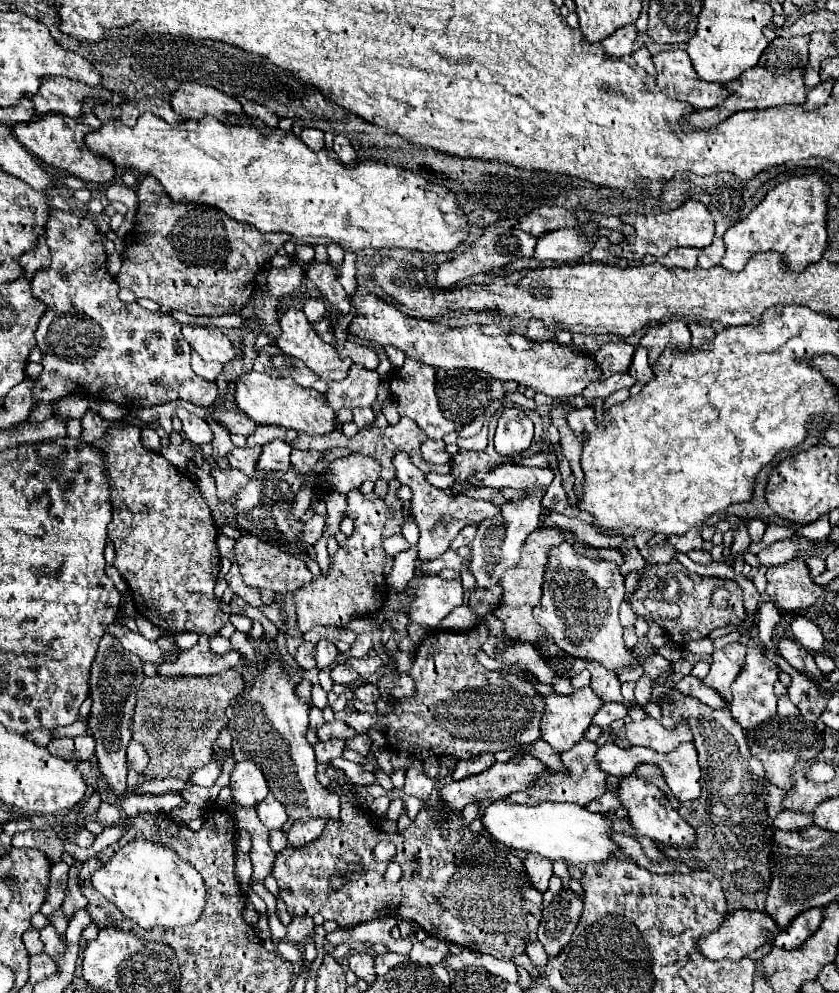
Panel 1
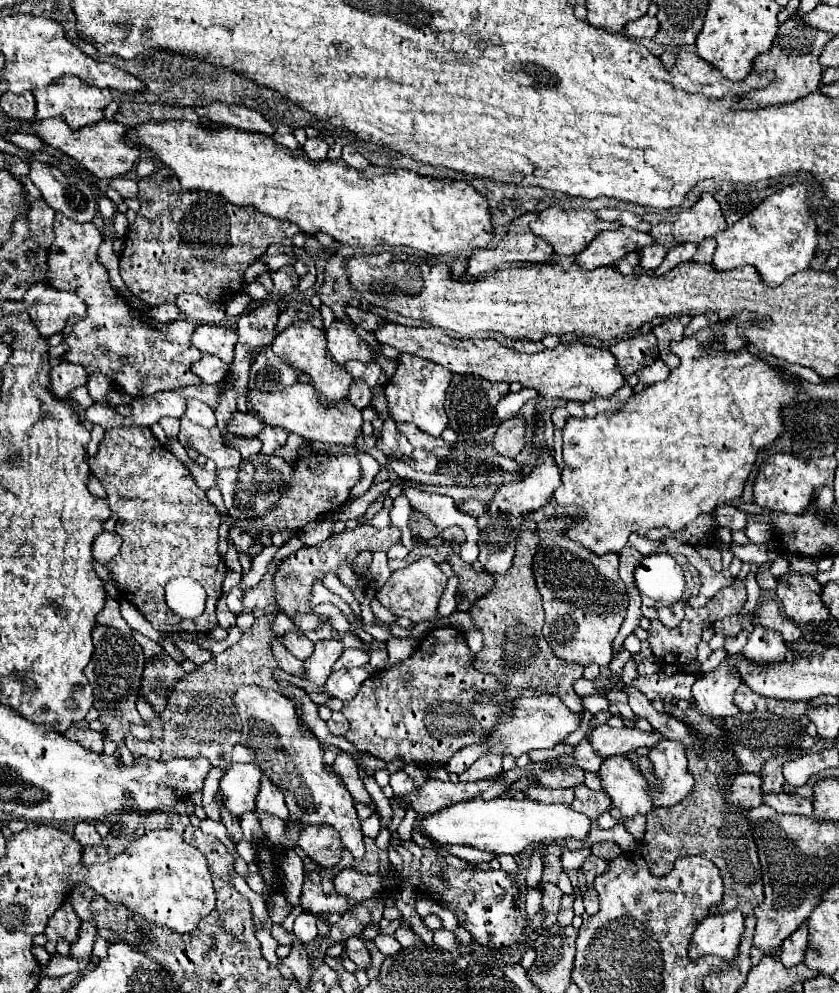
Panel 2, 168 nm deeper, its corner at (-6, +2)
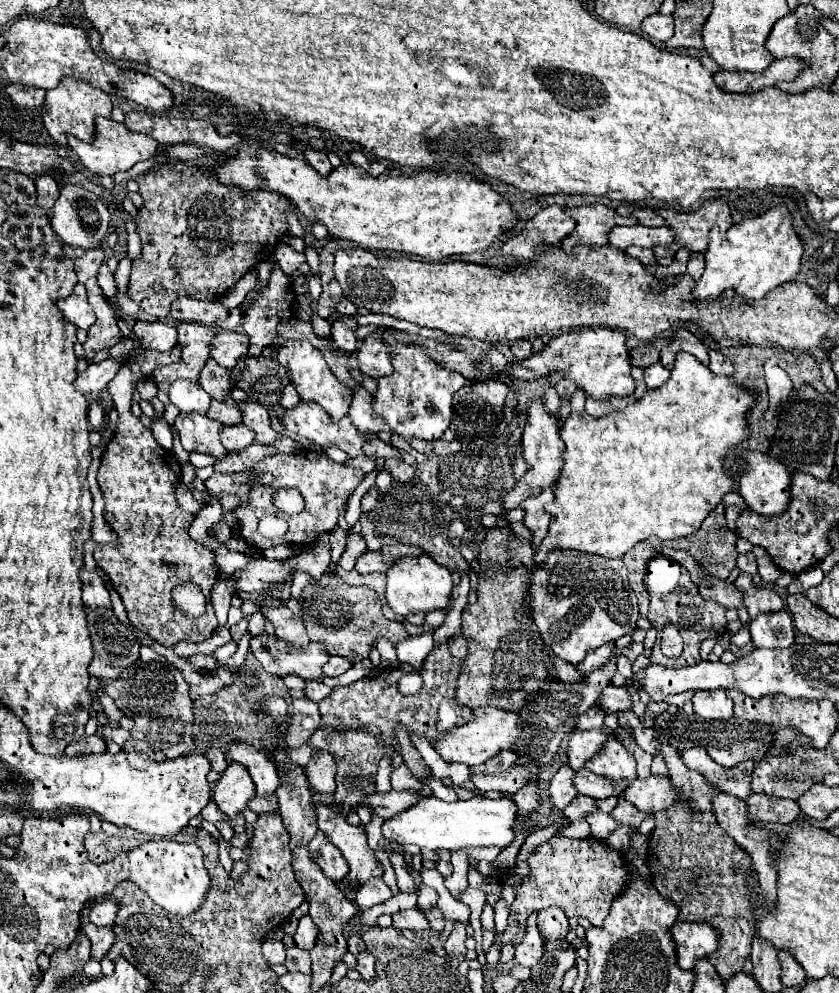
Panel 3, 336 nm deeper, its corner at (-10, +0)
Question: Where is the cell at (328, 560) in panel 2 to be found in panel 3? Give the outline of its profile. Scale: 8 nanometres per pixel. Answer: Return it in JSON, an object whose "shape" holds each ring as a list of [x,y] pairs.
{"shape":[[[258,559],[246,563],[244,569],[234,571],[234,589],[236,591],[248,591],[248,593],[258,593],[262,591],[268,583],[284,581],[286,577],[292,575],[292,569],[286,567],[282,561],[268,561],[268,559]]]}

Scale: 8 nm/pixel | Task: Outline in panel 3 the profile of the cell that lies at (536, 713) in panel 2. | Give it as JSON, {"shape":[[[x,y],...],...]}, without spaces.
{"shape":[[[478,707],[472,711],[472,719],[460,727],[454,727],[440,739],[430,739],[430,745],[440,753],[446,763],[466,763],[468,767],[480,765],[500,753],[502,749],[512,749],[514,741],[520,739],[522,727],[516,713],[500,711],[496,707]]]}

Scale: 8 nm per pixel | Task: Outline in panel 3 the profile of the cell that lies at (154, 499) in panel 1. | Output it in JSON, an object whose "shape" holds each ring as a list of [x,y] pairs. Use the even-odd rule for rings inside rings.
{"shape":[[[128,363],[108,383],[108,393],[120,419],[118,429],[102,455],[98,485],[106,501],[104,519],[116,531],[118,541],[98,545],[94,549],[94,559],[112,579],[112,585],[128,611],[128,619],[136,629],[166,647],[174,647],[180,641],[200,643],[218,627],[210,605],[210,589],[218,577],[218,565],[214,563],[214,553],[188,535],[194,515],[176,503],[174,491],[180,481],[180,463],[170,451],[156,443],[152,431],[130,411],[132,389],[136,383],[138,377],[130,371]],[[172,577],[182,577],[200,587],[206,597],[206,611],[200,617],[186,617],[178,609],[172,609]]]}

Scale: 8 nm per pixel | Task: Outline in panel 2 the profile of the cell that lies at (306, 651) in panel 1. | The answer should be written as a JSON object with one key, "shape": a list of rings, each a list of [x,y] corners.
{"shape":[[[286,633],[286,635],[284,635],[284,647],[286,647],[294,657],[298,657],[300,661],[306,661],[306,659],[312,655],[314,643],[312,643],[306,635]]]}

